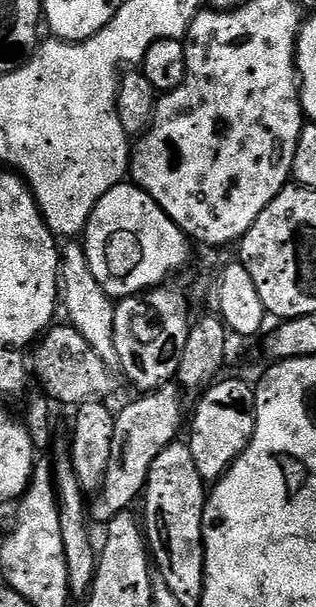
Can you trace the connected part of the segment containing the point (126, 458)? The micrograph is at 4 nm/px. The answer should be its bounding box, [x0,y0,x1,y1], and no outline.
[88,386,183,525]

